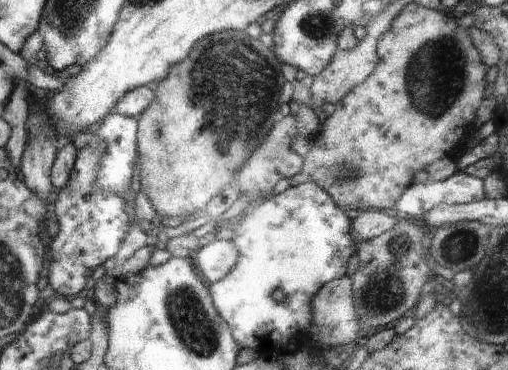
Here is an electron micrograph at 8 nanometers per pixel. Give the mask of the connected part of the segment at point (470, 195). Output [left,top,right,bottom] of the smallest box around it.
[395,171,484,219]

